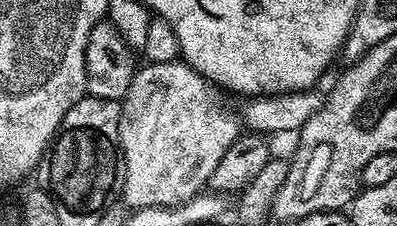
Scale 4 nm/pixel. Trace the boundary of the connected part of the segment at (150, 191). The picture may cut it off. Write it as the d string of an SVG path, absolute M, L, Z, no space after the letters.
M178 59L171 63L145 63L142 66L142 69L140 66L134 72L131 87L127 87L120 100L119 139L123 158L123 180L119 185L119 193L125 196L124 204L130 210L149 207L170 209L187 203L208 186L209 176L218 166L219 159L237 141L239 121L232 112L229 114L221 110L220 103L213 98L214 90L210 82L184 61Z

